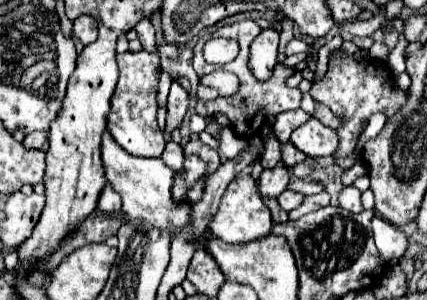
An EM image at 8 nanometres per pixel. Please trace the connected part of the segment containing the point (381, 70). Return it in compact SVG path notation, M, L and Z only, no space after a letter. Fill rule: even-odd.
M348 52L330 56L328 72L318 84L312 84L310 96L316 102L326 104L342 120L340 128L336 128L338 150L334 152L334 158L348 158L354 152L362 126L364 126L364 122L370 120L372 114L384 112L386 118L392 118L408 102L408 92L398 90L394 86L394 76L386 62L378 62L378 60L370 60L370 58L356 60ZM326 94L330 96L330 100L326 100Z

